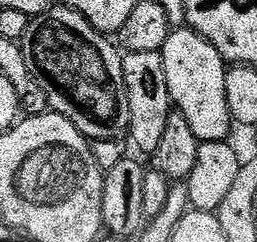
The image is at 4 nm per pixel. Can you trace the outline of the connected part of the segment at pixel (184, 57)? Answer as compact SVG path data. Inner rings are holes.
M188 26L173 29L161 50L164 74L168 78L171 105L184 114L188 126L200 142L216 142L229 137L232 121L228 110L228 94L224 90L228 65L212 42L196 34Z

